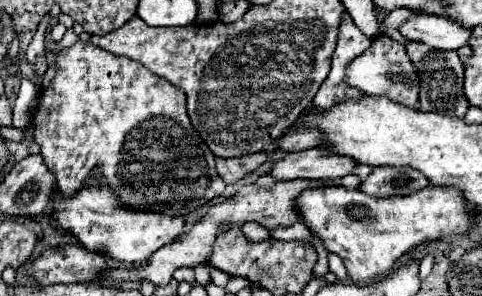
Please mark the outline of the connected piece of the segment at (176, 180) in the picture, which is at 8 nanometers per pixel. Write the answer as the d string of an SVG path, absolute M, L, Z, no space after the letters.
M78 40L74 46L52 54L56 56L56 74L36 106L32 138L40 146L44 164L56 176L56 186L62 196L74 196L86 178L102 176L118 198L134 210L186 216L224 194L226 184L216 174L214 154L194 130L186 114L186 94L180 88L152 74L140 62L114 56L96 48L92 42Z

